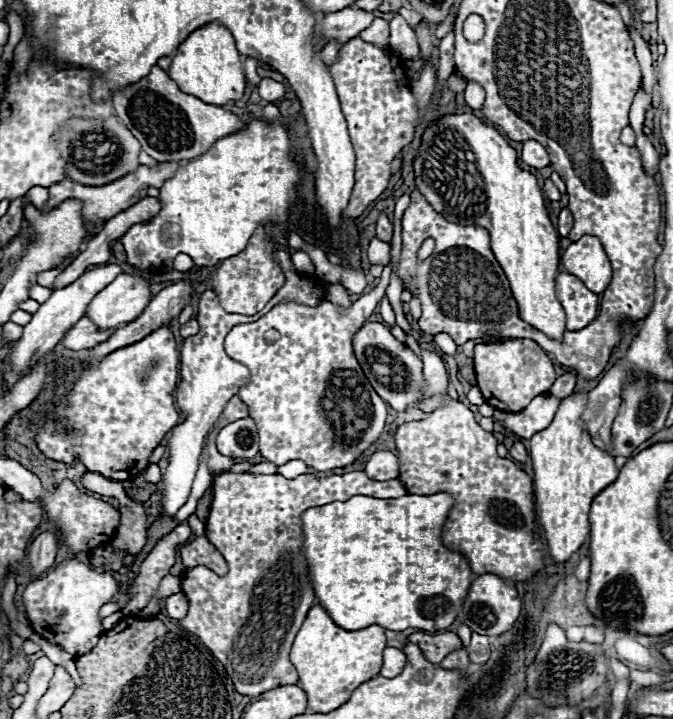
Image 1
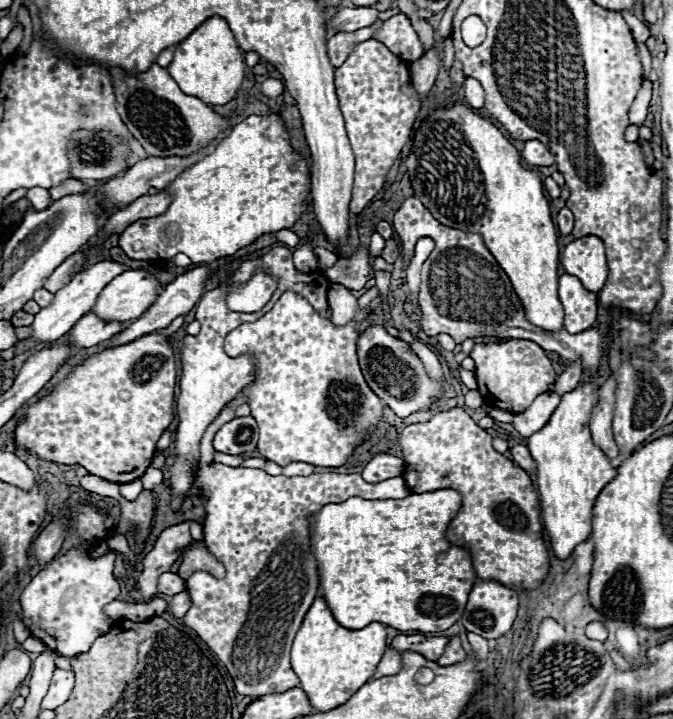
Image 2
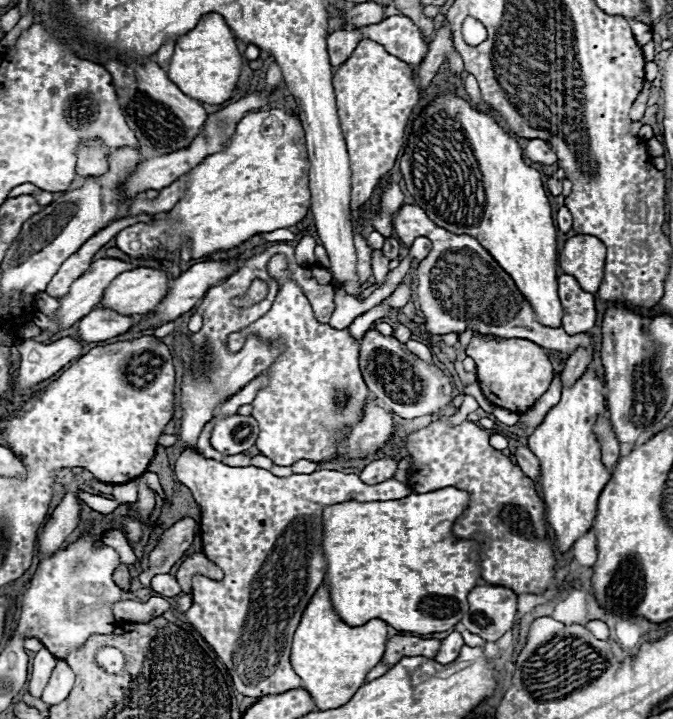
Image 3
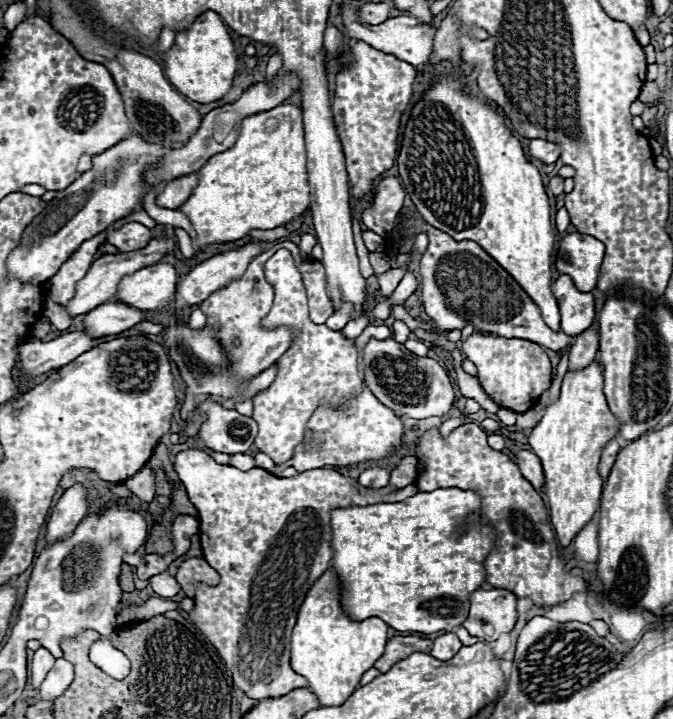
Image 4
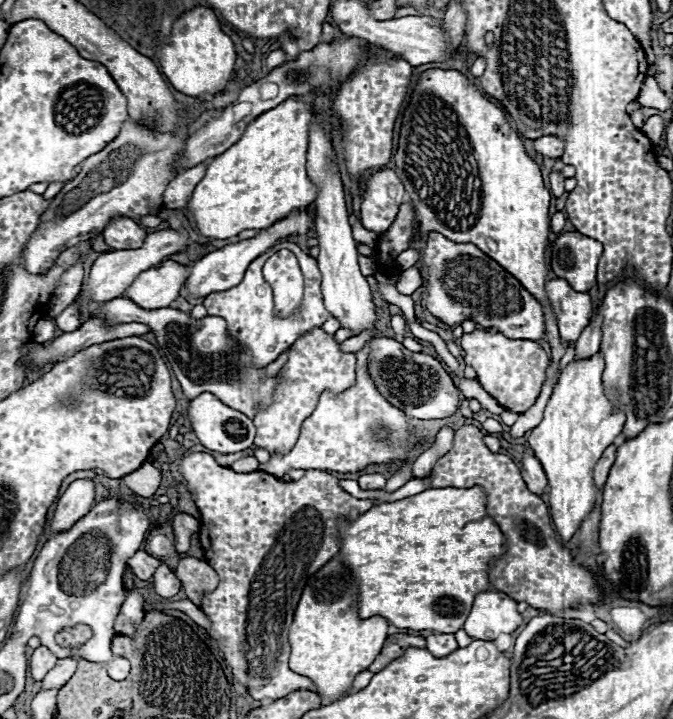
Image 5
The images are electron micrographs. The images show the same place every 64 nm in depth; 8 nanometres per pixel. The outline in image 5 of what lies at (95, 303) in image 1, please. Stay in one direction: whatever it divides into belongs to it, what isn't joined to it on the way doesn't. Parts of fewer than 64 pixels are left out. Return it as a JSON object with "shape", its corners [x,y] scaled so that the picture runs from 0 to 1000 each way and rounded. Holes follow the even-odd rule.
{"shape":[[[247,362],[211,378],[184,403],[184,412],[214,431],[247,428],[270,409],[276,384],[279,384],[279,373],[256,362]]]}

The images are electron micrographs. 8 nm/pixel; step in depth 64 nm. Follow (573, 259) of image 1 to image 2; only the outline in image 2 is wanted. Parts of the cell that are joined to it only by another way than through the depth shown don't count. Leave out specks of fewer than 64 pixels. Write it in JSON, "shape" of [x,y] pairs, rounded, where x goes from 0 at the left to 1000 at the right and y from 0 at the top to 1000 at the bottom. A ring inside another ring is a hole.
{"shape":[[[868,328],[847,337],[832,359],[838,376],[868,395],[877,406],[892,406],[903,387],[903,364],[897,339],[886,328]]]}

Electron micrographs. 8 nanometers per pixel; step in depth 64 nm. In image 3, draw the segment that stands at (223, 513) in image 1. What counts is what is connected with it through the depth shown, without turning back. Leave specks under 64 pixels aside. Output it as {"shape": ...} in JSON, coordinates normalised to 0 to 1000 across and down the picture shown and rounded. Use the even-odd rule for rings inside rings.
{"shape":[[[273,626],[267,631],[259,659],[285,682],[288,695],[300,707],[297,743],[306,773],[333,793],[333,807],[327,809],[318,809],[306,801],[291,801],[285,807],[288,837],[273,854],[276,862],[336,924],[348,943],[348,957],[357,965],[389,971],[398,965],[419,965],[446,957],[449,946],[431,926],[431,898],[449,851],[484,798],[484,776],[478,773],[478,709],[490,701],[505,701],[514,695],[594,695],[612,682],[606,673],[588,665],[550,676],[541,673],[529,659],[508,659],[499,654],[470,654],[464,659],[434,659],[416,665],[377,648],[336,648],[330,643],[309,640],[288,626]]]}

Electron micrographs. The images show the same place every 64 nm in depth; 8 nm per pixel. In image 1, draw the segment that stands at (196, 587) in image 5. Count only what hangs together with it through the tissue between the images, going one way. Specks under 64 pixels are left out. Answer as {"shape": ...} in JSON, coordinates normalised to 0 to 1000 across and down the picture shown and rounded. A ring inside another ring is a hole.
{"shape":[[[303,743],[288,748],[285,754],[273,757],[267,762],[267,773],[270,773],[276,793],[282,793],[288,787],[309,787],[312,793],[324,796],[327,801],[333,801],[339,796],[339,784],[333,779],[333,773],[309,754],[309,748]]]}

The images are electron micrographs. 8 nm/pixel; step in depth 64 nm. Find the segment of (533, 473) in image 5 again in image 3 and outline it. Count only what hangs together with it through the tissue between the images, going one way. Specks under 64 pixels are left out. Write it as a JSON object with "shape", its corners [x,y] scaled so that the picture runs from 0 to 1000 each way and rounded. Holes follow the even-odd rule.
{"shape":[[[773,620],[767,623],[767,645],[776,651],[776,656],[790,665],[790,668],[799,668],[802,665],[802,645],[799,645],[799,637],[782,623],[782,620]]]}

